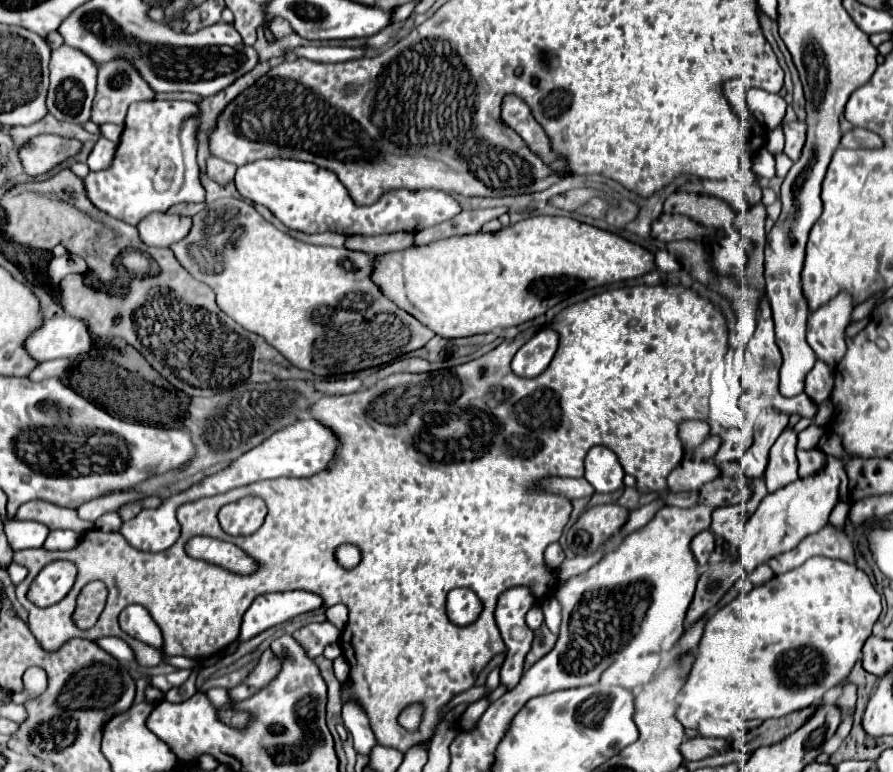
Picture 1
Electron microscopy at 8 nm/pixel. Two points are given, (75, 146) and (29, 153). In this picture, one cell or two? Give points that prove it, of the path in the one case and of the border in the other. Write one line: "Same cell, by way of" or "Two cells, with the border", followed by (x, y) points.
Same cell, by way of (52, 158)

